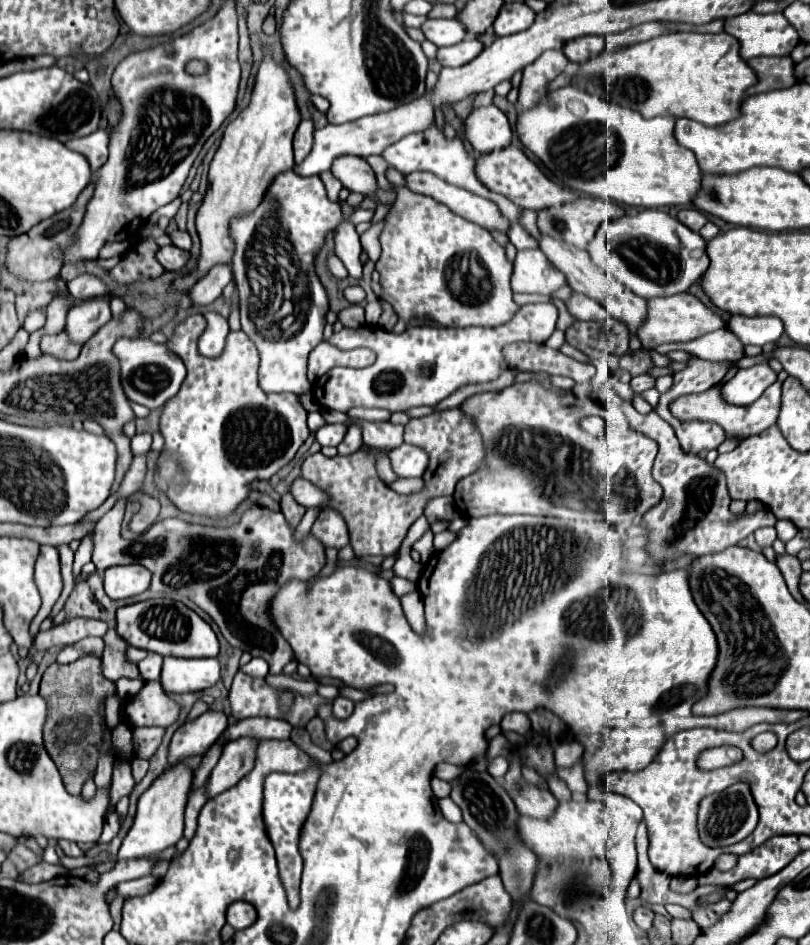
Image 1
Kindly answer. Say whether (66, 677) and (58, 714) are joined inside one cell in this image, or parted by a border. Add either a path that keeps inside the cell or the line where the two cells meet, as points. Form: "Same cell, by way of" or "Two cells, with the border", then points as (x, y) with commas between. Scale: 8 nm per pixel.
Same cell, by way of (73, 696)

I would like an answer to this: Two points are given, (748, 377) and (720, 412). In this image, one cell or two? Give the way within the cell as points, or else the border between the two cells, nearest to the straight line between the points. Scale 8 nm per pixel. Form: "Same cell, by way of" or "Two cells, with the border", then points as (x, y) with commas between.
Two cells, with the border (722, 385), (722, 399), (725, 399), (726, 403), (736, 404), (738, 407), (741, 407), (752, 404), (755, 400), (760, 399), (761, 394), (776, 381)

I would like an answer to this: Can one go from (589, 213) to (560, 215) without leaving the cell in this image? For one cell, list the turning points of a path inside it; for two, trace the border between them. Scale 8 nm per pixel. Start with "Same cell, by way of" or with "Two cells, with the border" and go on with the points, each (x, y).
Same cell, by way of (575, 212)

